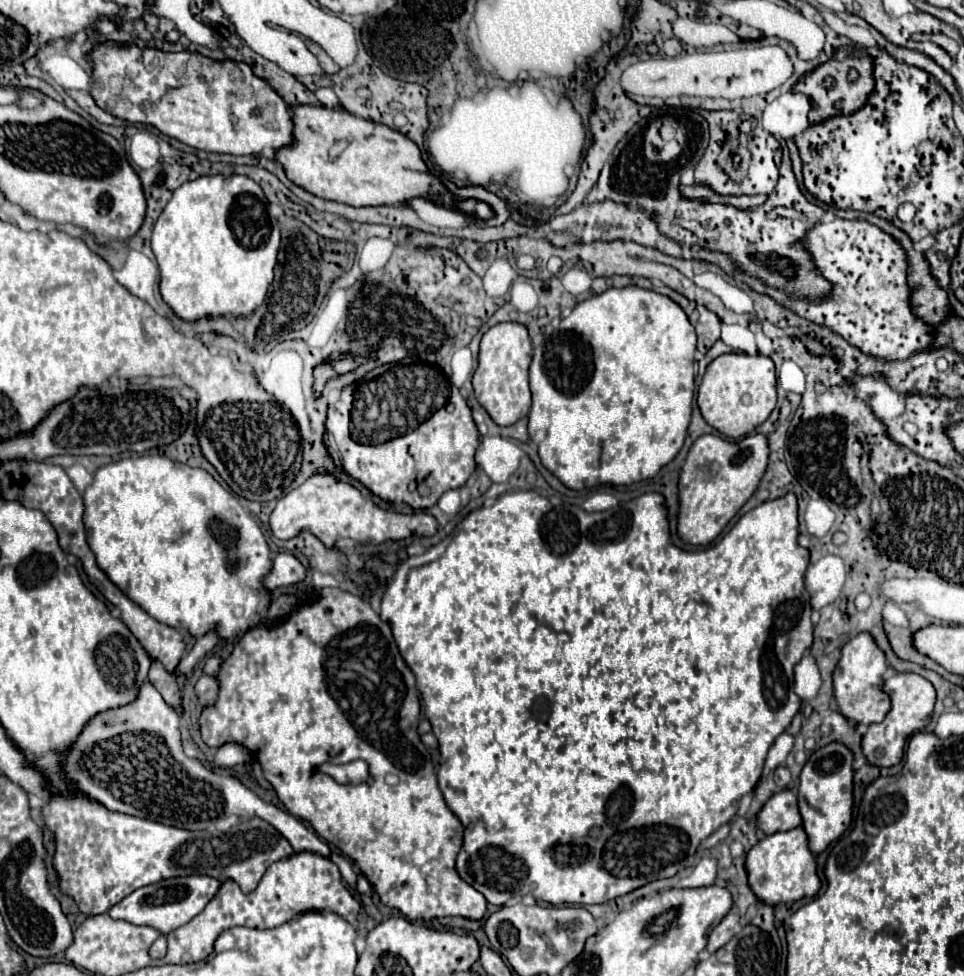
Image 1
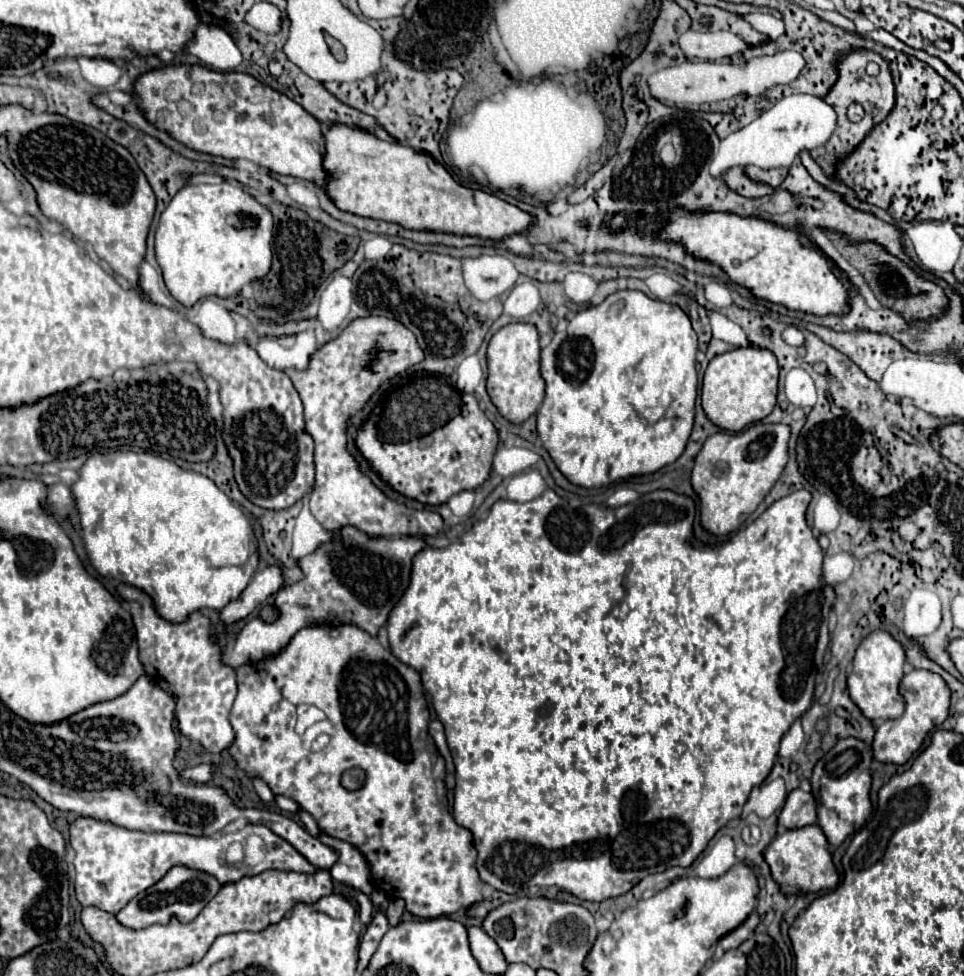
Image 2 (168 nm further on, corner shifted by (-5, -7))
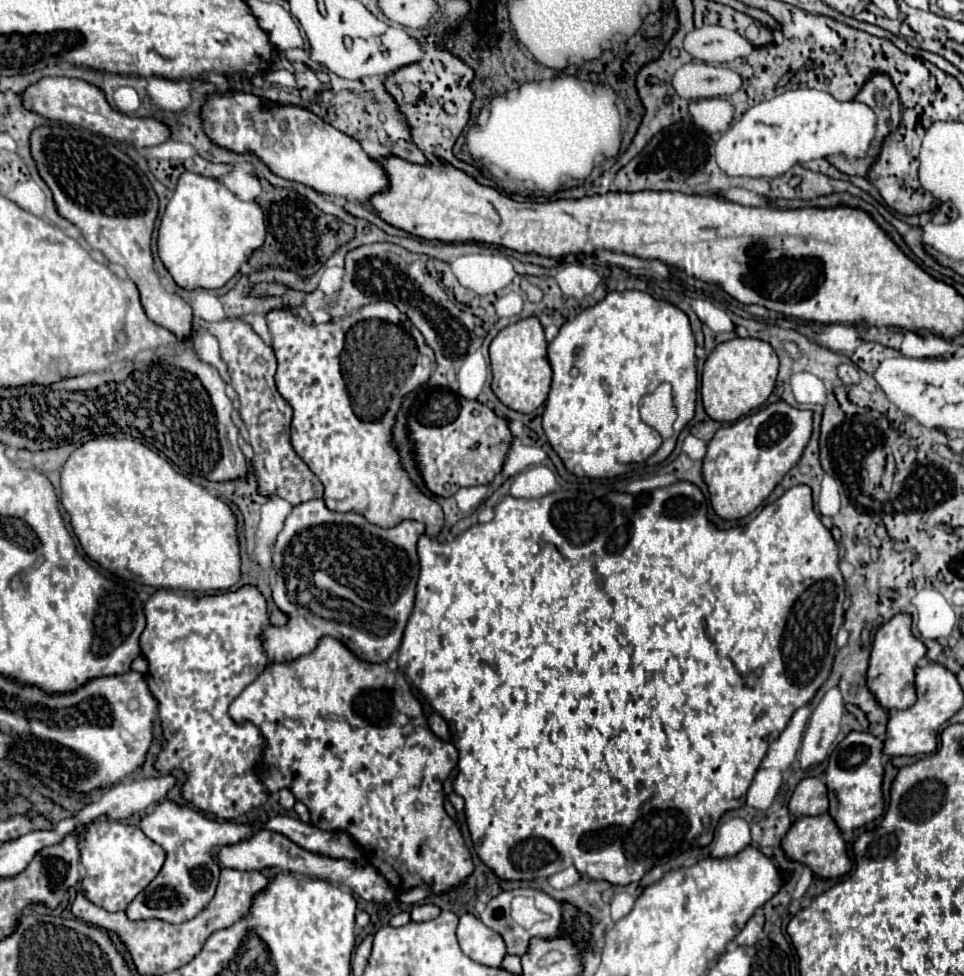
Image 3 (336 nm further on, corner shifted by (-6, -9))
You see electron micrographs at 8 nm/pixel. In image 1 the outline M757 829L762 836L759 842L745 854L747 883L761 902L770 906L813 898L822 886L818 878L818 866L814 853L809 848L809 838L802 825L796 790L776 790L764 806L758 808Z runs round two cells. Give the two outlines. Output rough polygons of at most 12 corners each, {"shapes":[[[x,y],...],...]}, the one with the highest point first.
{"shapes":[[[776,790],[758,808],[762,836],[802,825],[796,790]],[[803,826],[760,836],[747,883],[770,906],[822,886]]]}

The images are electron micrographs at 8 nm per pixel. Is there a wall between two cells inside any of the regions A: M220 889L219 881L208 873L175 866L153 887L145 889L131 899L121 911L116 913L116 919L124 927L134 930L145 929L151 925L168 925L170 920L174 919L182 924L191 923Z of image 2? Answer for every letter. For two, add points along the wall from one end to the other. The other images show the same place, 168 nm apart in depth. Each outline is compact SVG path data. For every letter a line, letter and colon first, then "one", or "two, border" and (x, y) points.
A: one

